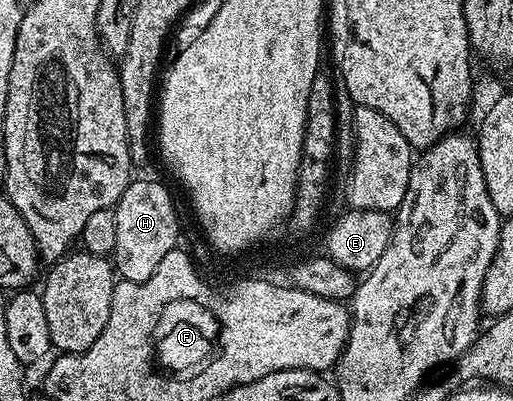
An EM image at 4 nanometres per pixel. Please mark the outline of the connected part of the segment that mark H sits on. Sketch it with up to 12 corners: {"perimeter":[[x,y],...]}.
{"perimeter":[[160,179],[133,180],[115,205],[111,263],[147,282],[178,247],[177,208]]}

